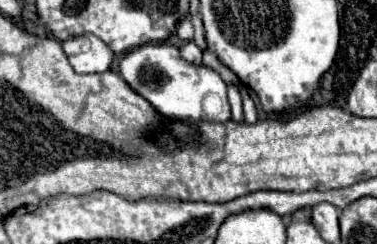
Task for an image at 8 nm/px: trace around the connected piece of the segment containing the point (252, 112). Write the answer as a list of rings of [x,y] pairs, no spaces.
[[[239,85],[239,89],[241,89],[241,95],[243,95],[245,121],[247,121],[247,123],[255,123],[255,121],[257,121],[257,109],[255,109],[255,103],[253,103],[253,99],[251,99],[251,97],[249,97],[249,93],[247,93],[247,87]]]

